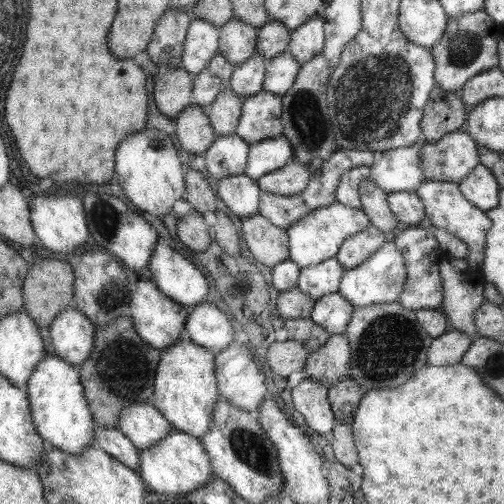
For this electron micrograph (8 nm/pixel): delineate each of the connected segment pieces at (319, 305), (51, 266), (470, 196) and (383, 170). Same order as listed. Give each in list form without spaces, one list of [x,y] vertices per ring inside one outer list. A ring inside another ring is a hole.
[[[339,293],[323,295],[315,301],[310,319],[330,335],[343,335],[353,309]]]
[[[37,260],[29,264],[29,272],[25,277],[23,310],[36,320],[41,328],[49,328],[57,314],[65,307],[73,306],[73,270],[68,262],[59,260]]]
[[[481,163],[477,164],[472,172],[458,184],[465,199],[482,211],[487,212],[497,207],[499,186],[497,186],[496,178],[492,176],[491,170]]]
[[[421,137],[411,146],[403,146],[376,153],[374,163],[369,167],[369,178],[385,193],[411,192],[425,181],[420,170]]]

